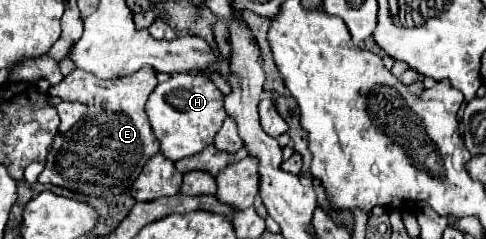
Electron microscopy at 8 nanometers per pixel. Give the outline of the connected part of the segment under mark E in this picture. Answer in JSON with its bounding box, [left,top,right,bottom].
[38,67,160,197]

